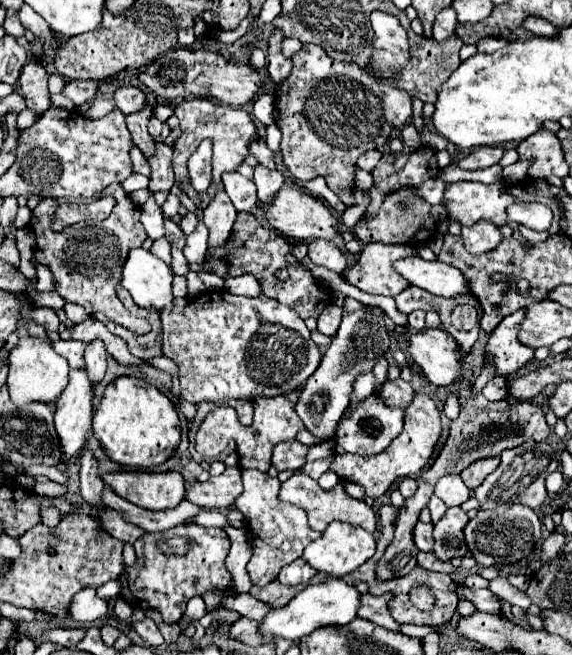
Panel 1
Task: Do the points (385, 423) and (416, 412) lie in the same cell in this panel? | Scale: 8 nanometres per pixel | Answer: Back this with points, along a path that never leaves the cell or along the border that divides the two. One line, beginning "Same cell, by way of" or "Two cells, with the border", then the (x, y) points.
Two cells, with the border (345, 452), (360, 456), (371, 456), (386, 451), (391, 441), (394, 441), (395, 437), (403, 430), (404, 410)

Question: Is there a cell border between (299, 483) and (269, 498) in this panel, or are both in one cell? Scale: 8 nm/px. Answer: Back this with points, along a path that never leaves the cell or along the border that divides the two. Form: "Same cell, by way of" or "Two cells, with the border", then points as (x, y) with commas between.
Two cells, with the border (282, 483), (279, 493), (281, 501), (302, 507), (307, 512), (309, 525), (313, 529), (322, 532)

